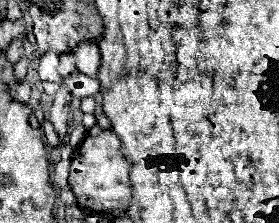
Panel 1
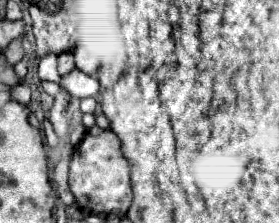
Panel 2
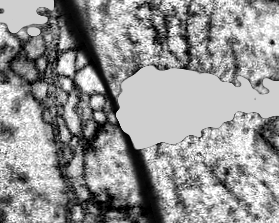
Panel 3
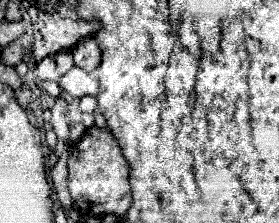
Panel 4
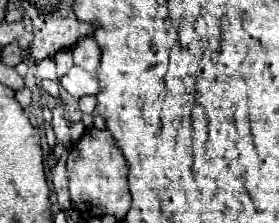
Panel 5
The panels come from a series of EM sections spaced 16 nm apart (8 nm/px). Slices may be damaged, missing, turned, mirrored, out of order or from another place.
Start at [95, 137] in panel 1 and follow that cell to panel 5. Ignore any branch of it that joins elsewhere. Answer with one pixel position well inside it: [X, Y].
[98, 174]

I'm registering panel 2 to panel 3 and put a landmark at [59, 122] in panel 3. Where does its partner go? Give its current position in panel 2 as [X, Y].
[46, 126]

